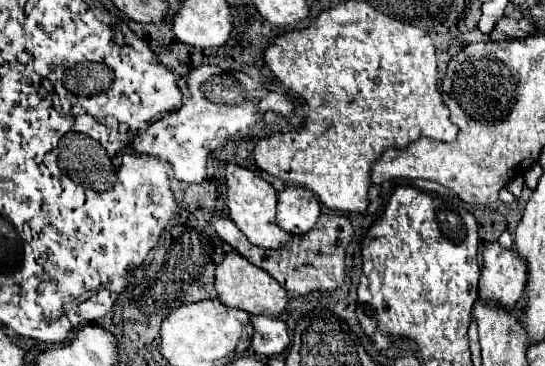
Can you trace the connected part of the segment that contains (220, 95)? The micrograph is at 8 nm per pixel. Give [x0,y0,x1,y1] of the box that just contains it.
[134,65,294,183]

